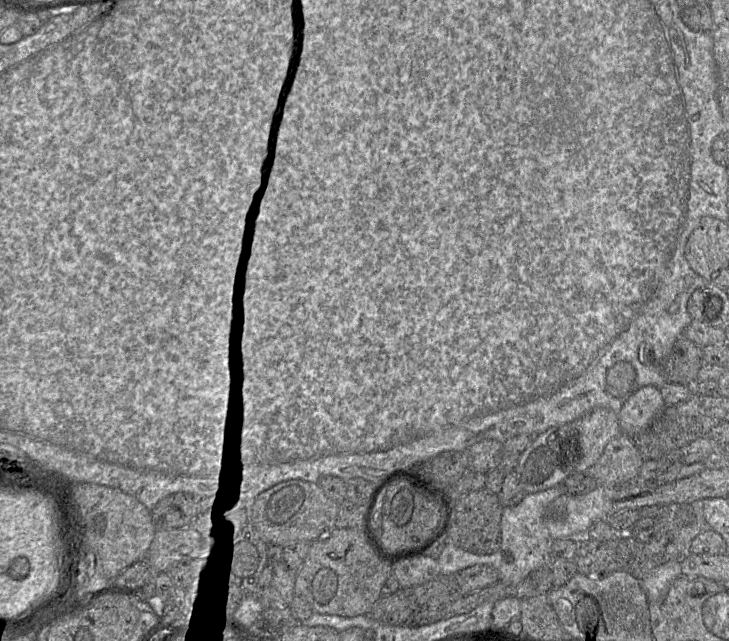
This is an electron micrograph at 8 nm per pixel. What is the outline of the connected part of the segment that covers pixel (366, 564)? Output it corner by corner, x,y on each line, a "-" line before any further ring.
335,528
309,546
303,564
295,572
294,592
316,613
354,617
370,611
383,595
383,587
390,576
391,567
375,555
360,529

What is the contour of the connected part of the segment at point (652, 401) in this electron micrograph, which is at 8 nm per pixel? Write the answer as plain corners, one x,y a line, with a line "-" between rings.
645,386
638,389
618,413
622,434
630,436
644,431
664,406
660,388

